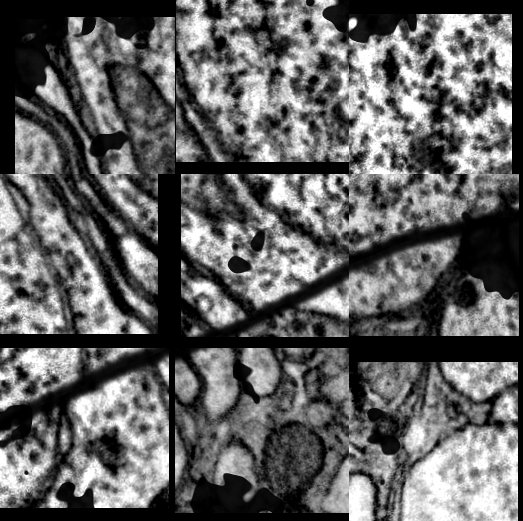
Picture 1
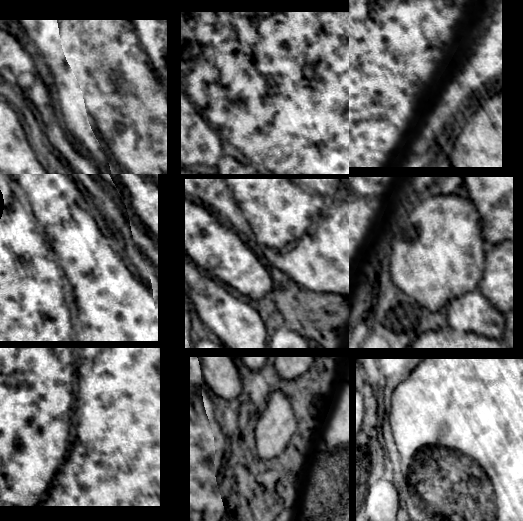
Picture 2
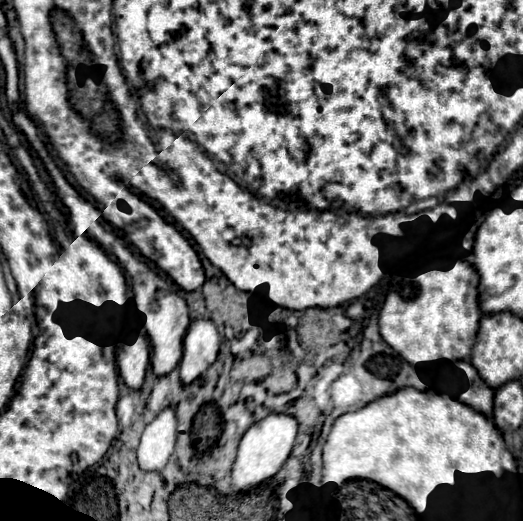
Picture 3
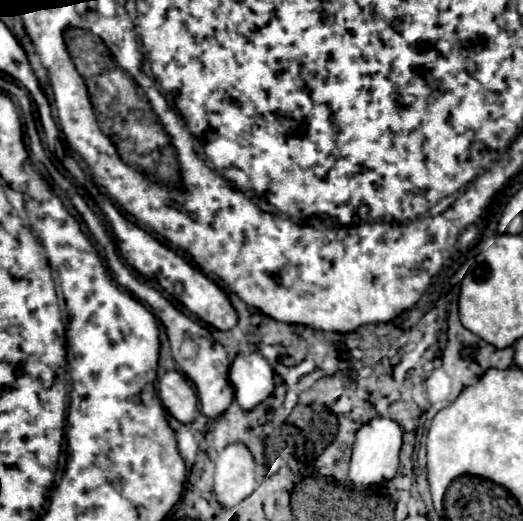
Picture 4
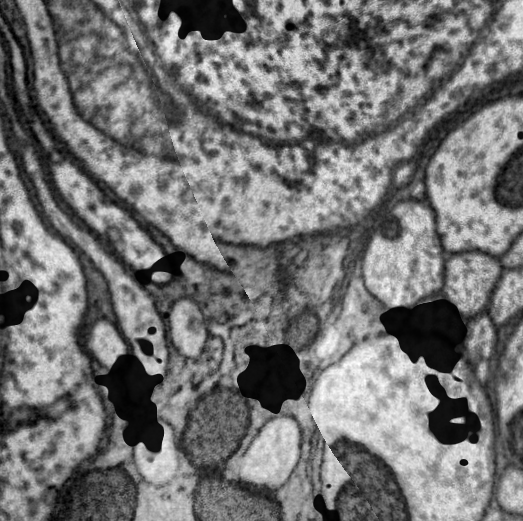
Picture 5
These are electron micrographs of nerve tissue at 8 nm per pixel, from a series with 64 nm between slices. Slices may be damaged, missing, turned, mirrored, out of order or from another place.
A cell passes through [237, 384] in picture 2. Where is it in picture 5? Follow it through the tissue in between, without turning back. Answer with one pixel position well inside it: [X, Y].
[104, 342]

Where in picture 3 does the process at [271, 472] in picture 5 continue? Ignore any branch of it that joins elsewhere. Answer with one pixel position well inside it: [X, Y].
[266, 445]

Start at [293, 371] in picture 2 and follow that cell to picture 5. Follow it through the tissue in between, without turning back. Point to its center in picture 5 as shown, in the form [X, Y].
[189, 334]

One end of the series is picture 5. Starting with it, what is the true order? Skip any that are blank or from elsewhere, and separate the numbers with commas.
5, 1, 4, 3, 2

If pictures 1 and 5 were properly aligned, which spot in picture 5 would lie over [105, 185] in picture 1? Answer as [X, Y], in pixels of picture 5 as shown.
[52, 114]

